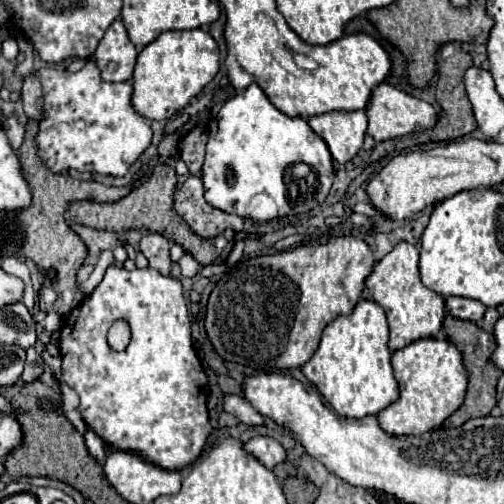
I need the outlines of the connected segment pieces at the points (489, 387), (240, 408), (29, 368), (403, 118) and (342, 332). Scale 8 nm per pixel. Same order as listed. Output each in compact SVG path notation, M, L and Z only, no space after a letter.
M446 315L442 321L442 327L448 335L448 339L452 339L452 343L458 347L458 351L464 357L464 367L468 371L468 391L466 391L466 399L462 403L460 409L456 409L446 421L444 427L460 427L462 423L466 423L470 417L482 417L488 415L492 411L492 407L496 405L496 381L500 377L498 369L492 365L490 355L496 347L496 341L490 333L486 333L484 329L480 329L476 323L472 321L464 321L464 319L456 319L452 315Z
M226 395L224 397L224 411L238 417L244 425L262 425L262 415L240 395Z
M28 347L26 349L26 365L24 365L24 373L22 373L22 381L34 381L42 375L42 355L38 353L36 347Z
M380 83L372 89L368 105L366 105L366 117L368 117L368 131L366 133L372 135L376 141L402 137L412 131L424 131L424 129L436 125L436 111L430 103L420 101L420 99L396 89L394 85L388 85L388 83Z
M360 299L358 305L350 315L336 317L322 333L322 341L318 351L310 357L310 361L302 367L302 373L308 377L310 383L318 387L322 397L342 415L342 417L366 417L366 415L378 415L382 409L386 409L390 403L398 399L398 383L392 373L390 365L390 349L388 349L388 323L384 309L370 299Z

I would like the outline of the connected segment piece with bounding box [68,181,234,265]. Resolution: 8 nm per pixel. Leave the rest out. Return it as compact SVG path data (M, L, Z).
M142 183L140 187L132 189L126 197L122 197L116 203L94 203L94 201L74 201L68 209L68 217L74 223L80 223L84 227L92 229L104 229L104 231L128 231L128 229L148 229L152 233L160 233L166 239L182 245L186 253L190 253L200 265L212 265L220 263L228 249L234 245L232 237L228 241L228 247L222 251L216 251L212 245L212 239L202 239L186 227L186 221L180 219L180 215L174 211L174 191L170 191L170 183Z

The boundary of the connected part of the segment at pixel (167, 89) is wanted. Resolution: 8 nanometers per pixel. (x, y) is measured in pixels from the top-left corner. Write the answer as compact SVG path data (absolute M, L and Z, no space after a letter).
M164 31L150 45L146 45L134 65L134 93L132 107L146 119L166 121L176 111L184 109L204 85L218 73L218 45L208 31Z

